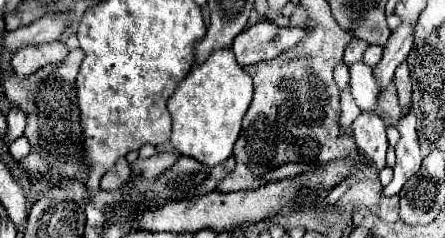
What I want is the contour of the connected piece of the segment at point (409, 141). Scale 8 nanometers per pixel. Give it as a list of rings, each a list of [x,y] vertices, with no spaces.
[[[413,109],[407,115],[401,117],[397,129],[401,133],[401,141],[395,149],[397,163],[393,167],[393,171],[395,171],[393,181],[383,189],[385,197],[395,197],[401,191],[401,187],[405,185],[405,181],[411,179],[421,167],[421,153],[419,153],[419,141],[417,141],[417,123],[415,123]]]

